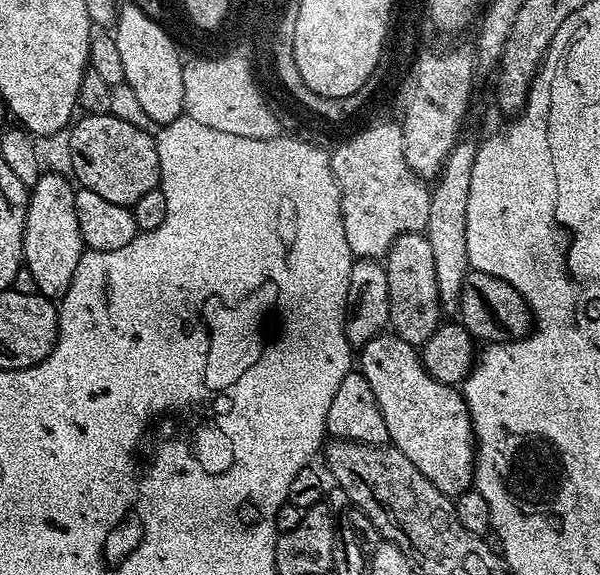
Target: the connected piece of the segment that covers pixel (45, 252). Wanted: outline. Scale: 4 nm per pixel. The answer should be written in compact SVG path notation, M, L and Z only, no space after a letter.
M49 173L39 176L37 184L29 192L23 229L23 266L31 269L31 277L35 277L38 292L54 301L67 293L71 277L75 277L75 265L79 265L81 255L87 249L79 233L79 221L75 217L75 187L66 179Z

